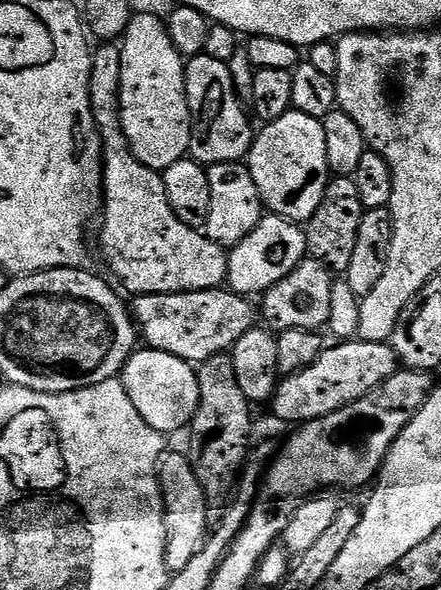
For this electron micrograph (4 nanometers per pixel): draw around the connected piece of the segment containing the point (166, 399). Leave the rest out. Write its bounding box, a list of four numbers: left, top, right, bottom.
[122,346,198,435]

